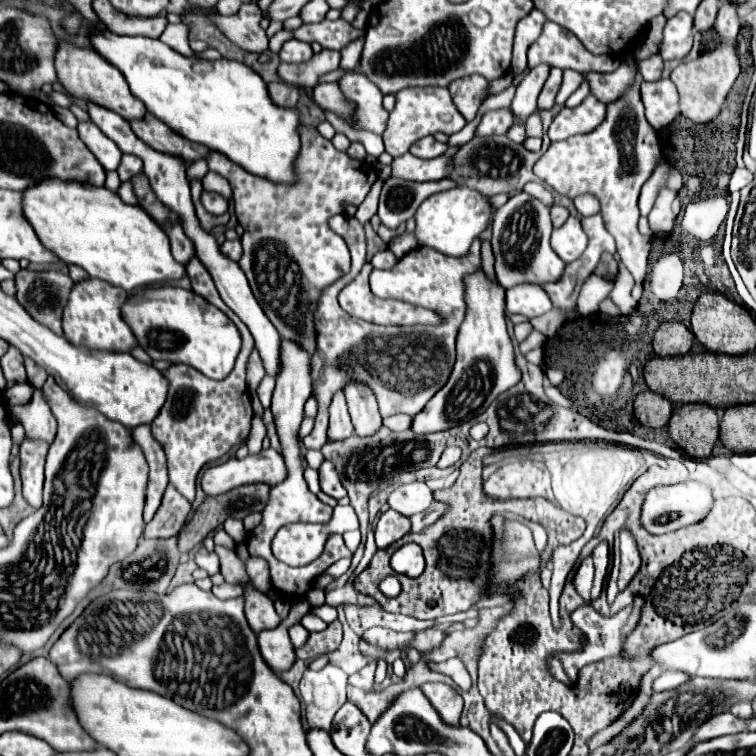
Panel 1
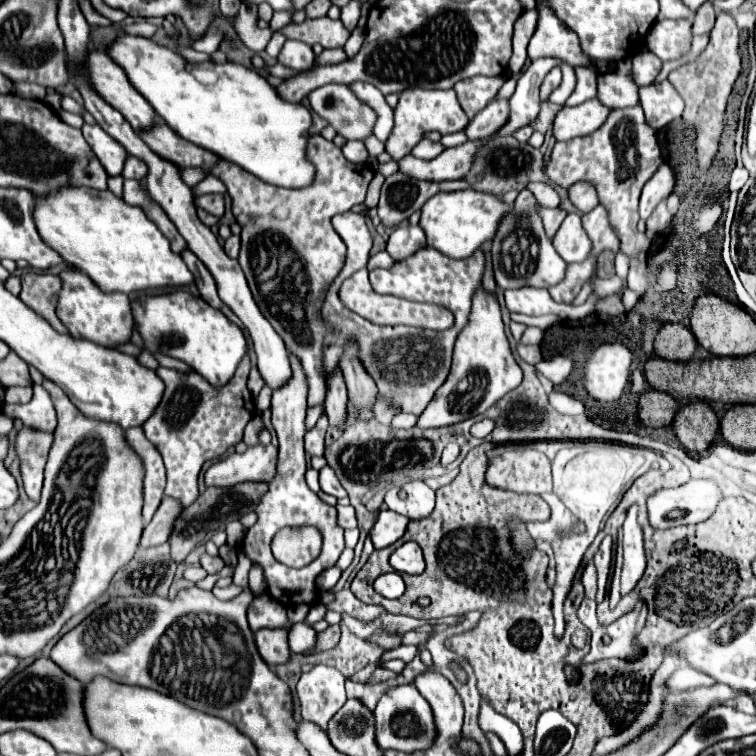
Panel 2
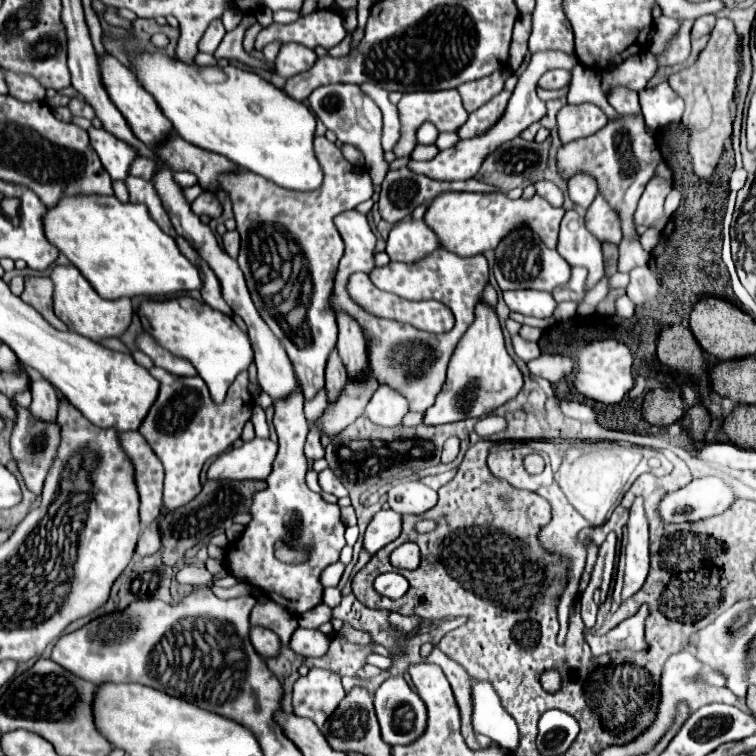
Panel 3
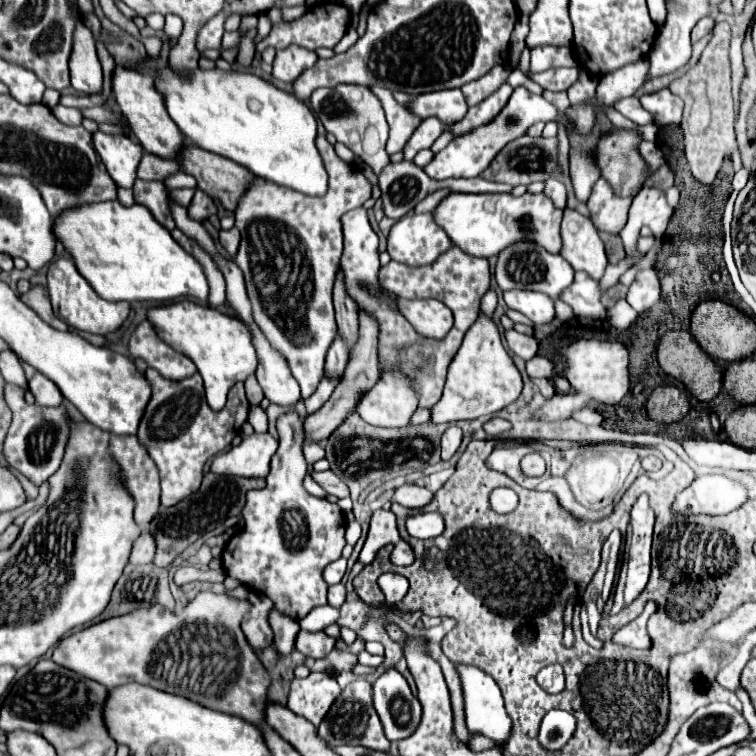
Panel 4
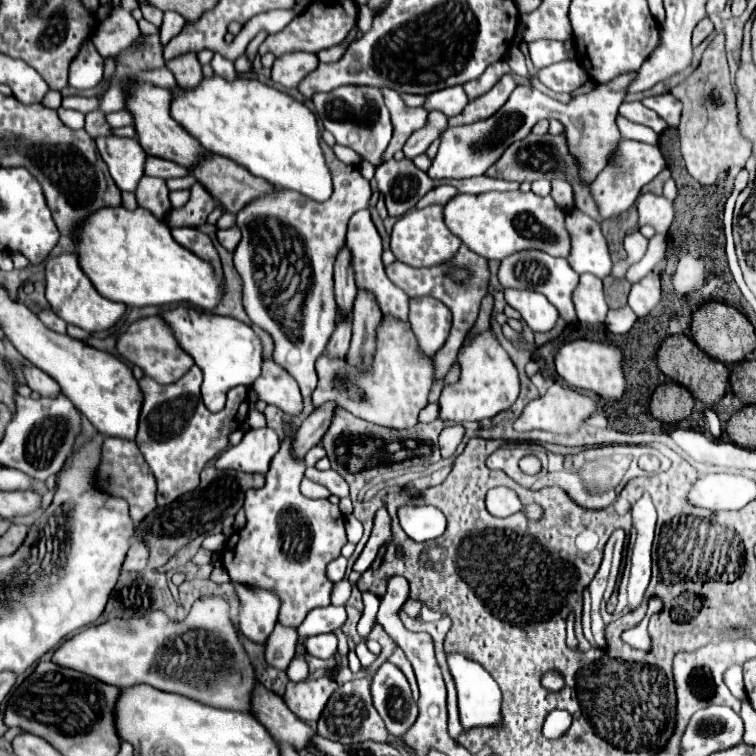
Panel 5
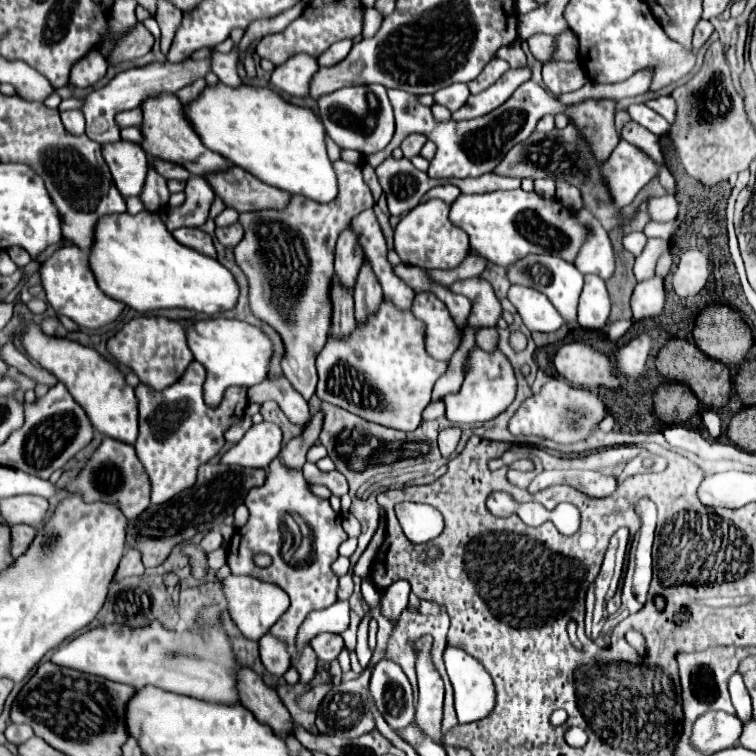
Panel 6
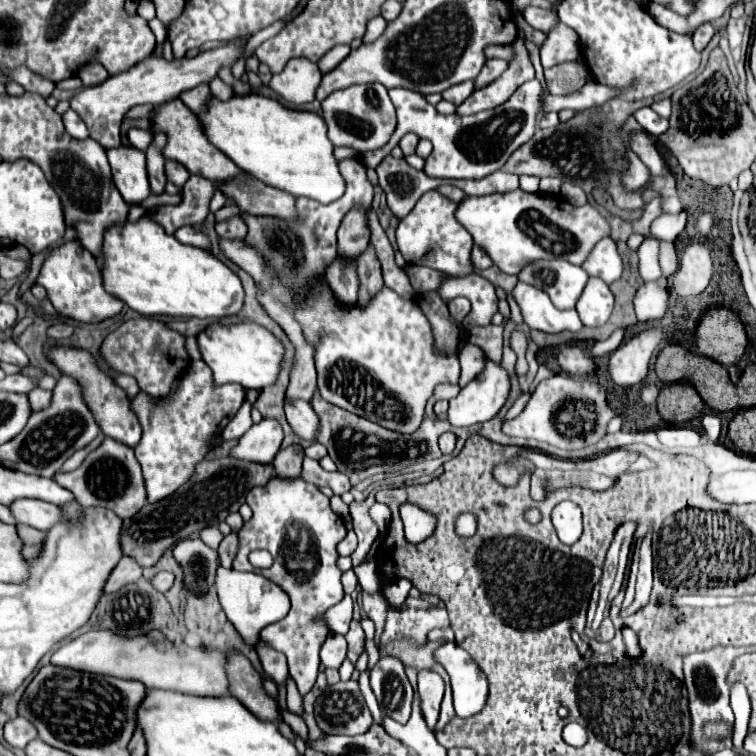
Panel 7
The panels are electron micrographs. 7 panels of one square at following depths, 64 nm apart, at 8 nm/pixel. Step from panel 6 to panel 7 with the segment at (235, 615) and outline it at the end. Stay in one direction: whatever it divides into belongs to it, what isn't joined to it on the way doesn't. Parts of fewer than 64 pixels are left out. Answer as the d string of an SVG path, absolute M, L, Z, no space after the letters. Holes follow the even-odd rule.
M219 566L216 570L215 585L220 604L222 604L228 620L234 624L234 628L240 632L240 636L244 638L246 644L256 644L260 638L260 630L276 620L282 620L290 610L288 594L280 586L276 586L274 582L266 580L260 574L236 572L236 570L226 570Z

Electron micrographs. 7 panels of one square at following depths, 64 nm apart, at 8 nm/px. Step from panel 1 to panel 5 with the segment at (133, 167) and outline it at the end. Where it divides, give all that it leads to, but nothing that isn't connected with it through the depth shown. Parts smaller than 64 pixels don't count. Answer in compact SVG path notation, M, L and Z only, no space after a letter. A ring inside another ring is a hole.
M148 156L144 162L144 176L156 176L156 178L168 180L168 178L180 178L186 174L188 174L188 170L184 166L170 162L170 160Z

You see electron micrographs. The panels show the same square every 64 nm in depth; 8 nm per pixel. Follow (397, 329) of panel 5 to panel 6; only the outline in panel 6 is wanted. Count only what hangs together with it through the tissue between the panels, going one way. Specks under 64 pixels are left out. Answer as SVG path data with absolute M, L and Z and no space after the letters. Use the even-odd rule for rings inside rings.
M382 302L380 312L376 312L376 316L372 316L372 320L368 320L364 328L354 328L352 336L348 336L346 340L332 340L332 336L328 336L326 346L316 358L316 370L320 378L316 396L320 398L320 402L346 408L348 412L354 412L368 422L408 432L420 426L422 410L430 402L432 386L446 372L446 368L448 362L432 360L432 356L426 354L424 324L420 324L420 320L416 320L410 310L400 312L390 302Z

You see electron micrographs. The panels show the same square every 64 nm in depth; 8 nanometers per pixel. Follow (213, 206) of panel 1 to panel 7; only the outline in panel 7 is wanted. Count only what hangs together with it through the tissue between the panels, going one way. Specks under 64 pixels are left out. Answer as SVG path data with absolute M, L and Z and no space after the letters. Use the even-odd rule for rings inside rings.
M190 176L182 190L184 200L180 204L158 206L152 212L152 218L160 222L168 234L174 234L182 226L202 224L208 216L208 206L216 186L202 176Z

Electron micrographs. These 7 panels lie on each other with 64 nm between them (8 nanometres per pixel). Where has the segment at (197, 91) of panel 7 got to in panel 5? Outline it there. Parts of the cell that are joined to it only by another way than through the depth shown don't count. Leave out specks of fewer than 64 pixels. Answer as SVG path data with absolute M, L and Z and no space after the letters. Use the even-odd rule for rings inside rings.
M188 52L184 56L176 56L166 62L168 70L174 74L176 82L182 88L194 88L202 80L202 70L196 52Z

